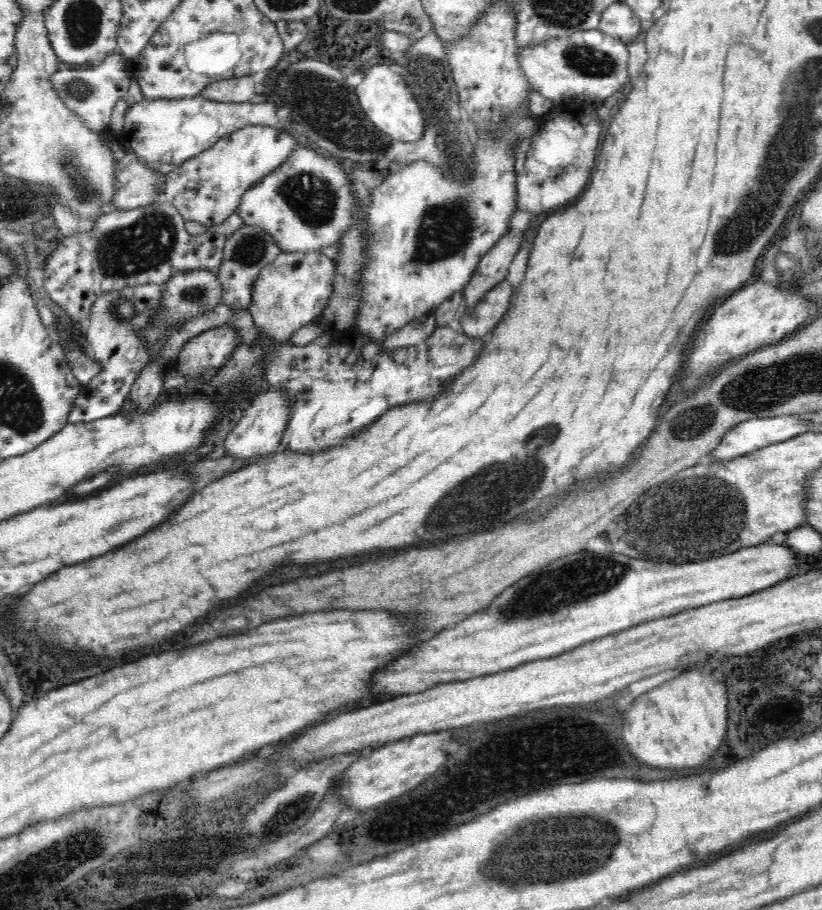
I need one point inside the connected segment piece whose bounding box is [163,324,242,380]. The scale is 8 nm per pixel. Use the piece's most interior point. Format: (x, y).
(213, 348)

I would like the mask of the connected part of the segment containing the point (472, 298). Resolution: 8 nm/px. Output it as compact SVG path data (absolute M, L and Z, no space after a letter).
M524 232L504 234L492 248L491 252L484 254L478 264L478 268L472 274L470 282L463 290L463 303L466 311L476 308L476 304L496 286L507 278L510 265L514 256L520 250Z

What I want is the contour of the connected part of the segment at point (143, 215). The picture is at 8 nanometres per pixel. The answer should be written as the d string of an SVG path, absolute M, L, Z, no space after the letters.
M152 203L130 210L109 210L88 232L75 233L62 238L49 255L43 272L43 285L50 298L57 304L57 311L67 315L71 322L87 324L91 308L104 292L126 287L161 285L177 272L205 268L214 270L222 264L225 242L236 230L244 226L238 213L230 214L224 224L212 226L206 232L192 236L184 228L183 216L169 203Z

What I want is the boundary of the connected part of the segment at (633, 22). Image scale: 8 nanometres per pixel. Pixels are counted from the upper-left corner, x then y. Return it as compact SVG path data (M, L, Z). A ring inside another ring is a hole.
M616 2L602 13L598 29L628 45L640 34L641 20L625 2Z

